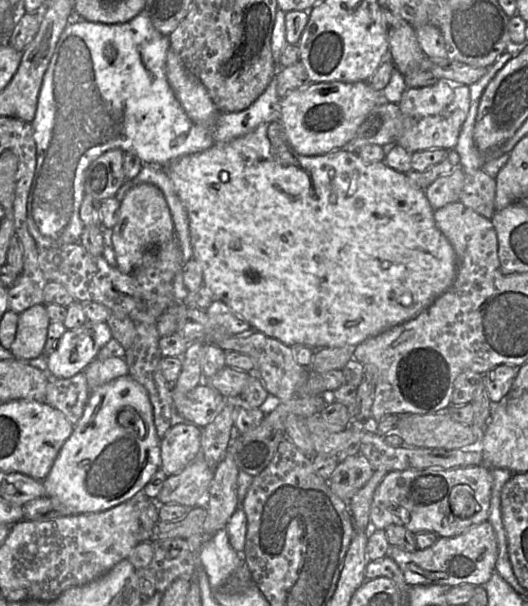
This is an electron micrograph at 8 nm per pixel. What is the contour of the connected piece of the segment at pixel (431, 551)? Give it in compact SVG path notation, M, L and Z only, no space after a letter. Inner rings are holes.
M486 521L458 536L438 537L432 546L425 549L404 550L390 546L388 556L400 567L410 586L426 584L439 584L447 587L460 584L484 586L496 571L497 537L491 523Z

